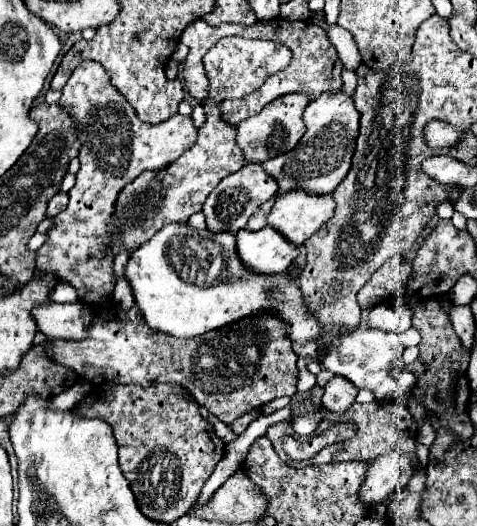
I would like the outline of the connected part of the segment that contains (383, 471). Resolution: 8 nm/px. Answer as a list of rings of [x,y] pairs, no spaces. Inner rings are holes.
[[[386,453],[368,463],[368,475],[360,485],[360,499],[366,505],[382,503],[398,487],[406,485],[412,475],[410,457],[406,453]]]

